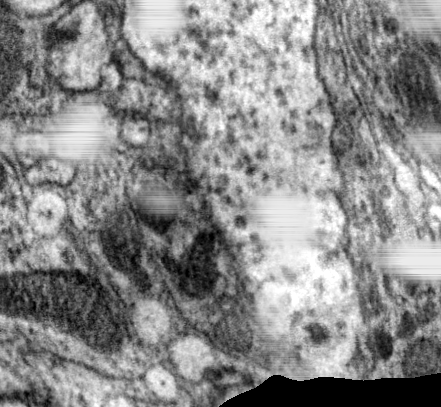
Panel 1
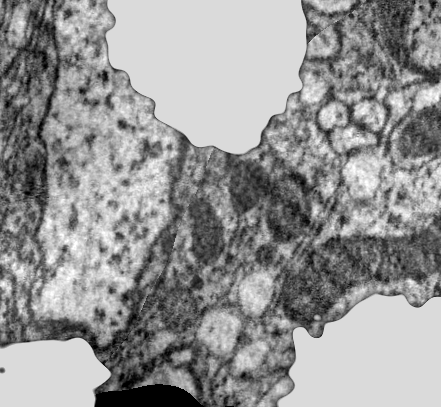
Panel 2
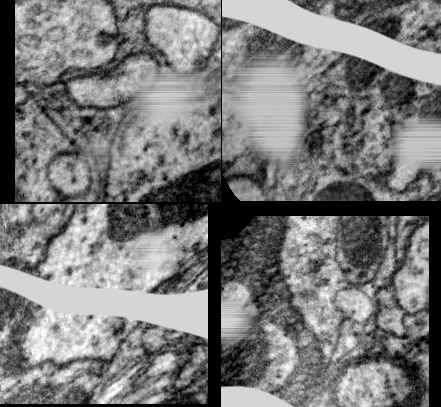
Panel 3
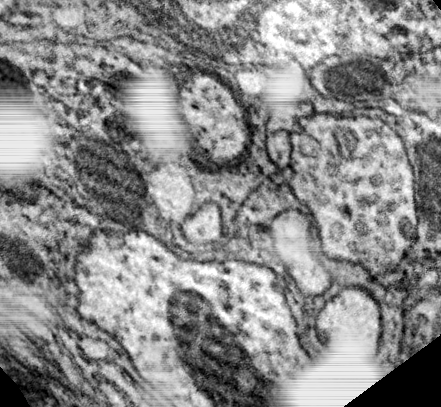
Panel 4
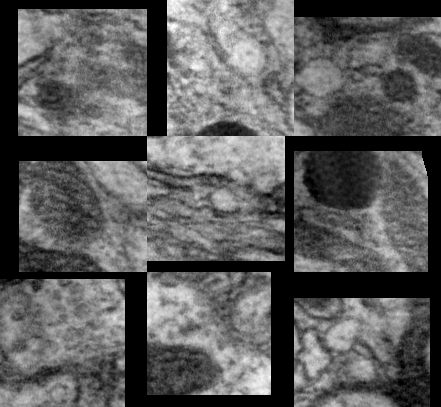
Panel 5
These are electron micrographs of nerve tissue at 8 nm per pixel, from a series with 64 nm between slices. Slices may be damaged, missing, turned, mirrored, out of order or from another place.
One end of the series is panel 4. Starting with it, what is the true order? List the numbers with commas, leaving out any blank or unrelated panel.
4, 5, 3, 2, 1

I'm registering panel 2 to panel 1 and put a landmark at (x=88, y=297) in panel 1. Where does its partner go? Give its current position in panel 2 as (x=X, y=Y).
(x=323, y=266)

